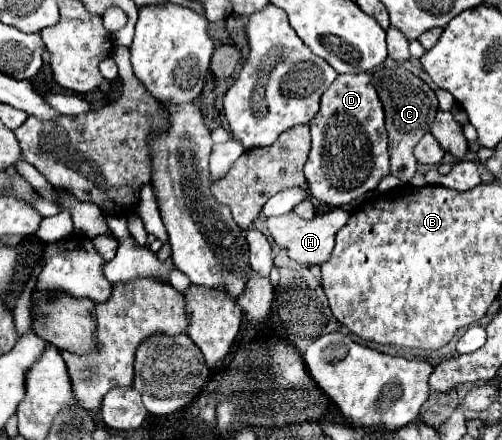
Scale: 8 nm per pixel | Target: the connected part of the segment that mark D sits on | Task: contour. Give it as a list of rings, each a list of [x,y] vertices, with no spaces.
[[[338,74],[322,94],[320,112],[310,122],[312,152],[304,174],[310,194],[328,206],[338,208],[376,190],[380,180],[390,174],[384,110],[370,78],[370,74]]]

